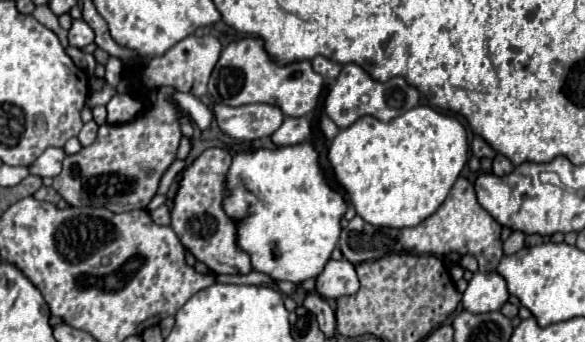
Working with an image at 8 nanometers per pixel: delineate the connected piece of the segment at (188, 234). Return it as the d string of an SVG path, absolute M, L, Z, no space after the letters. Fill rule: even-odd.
M207 148L201 156L181 172L177 196L171 208L171 228L179 236L185 250L199 262L219 274L251 272L251 258L235 244L235 220L223 212L223 196L227 196L227 168L231 154L225 148Z

